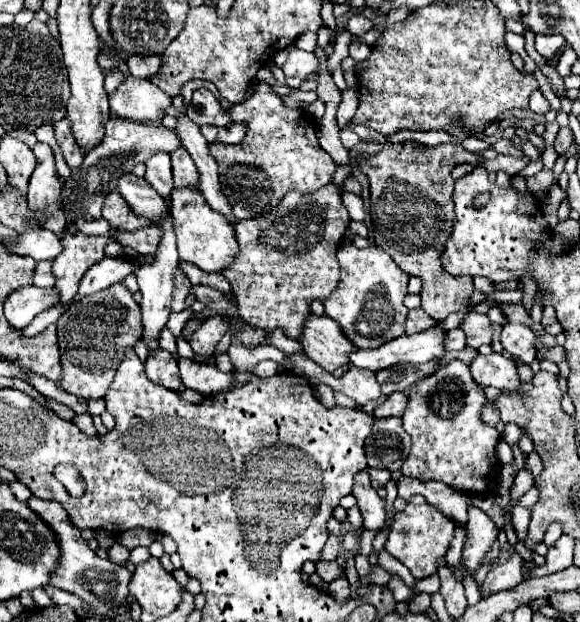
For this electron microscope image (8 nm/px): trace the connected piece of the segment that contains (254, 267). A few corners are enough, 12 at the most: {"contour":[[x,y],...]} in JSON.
{"contour":[[333,184],[235,226],[237,314],[297,338],[339,282]]}

